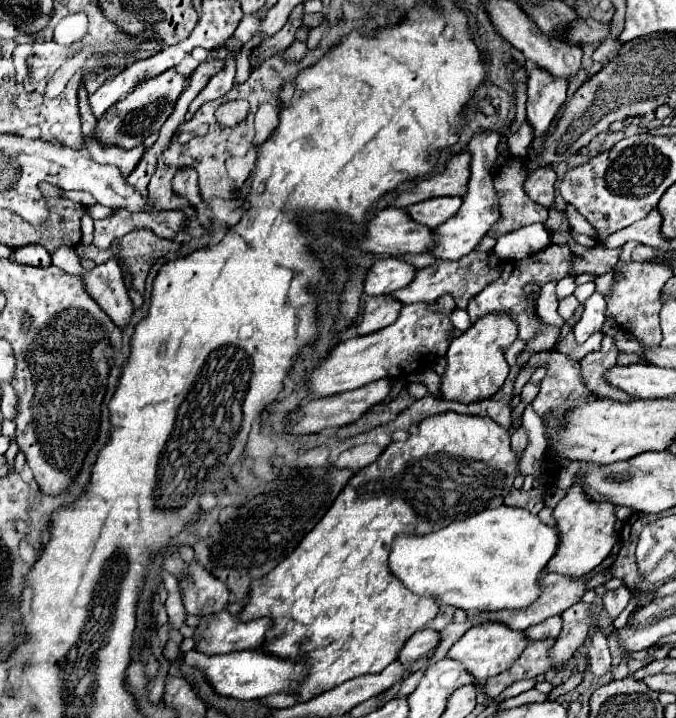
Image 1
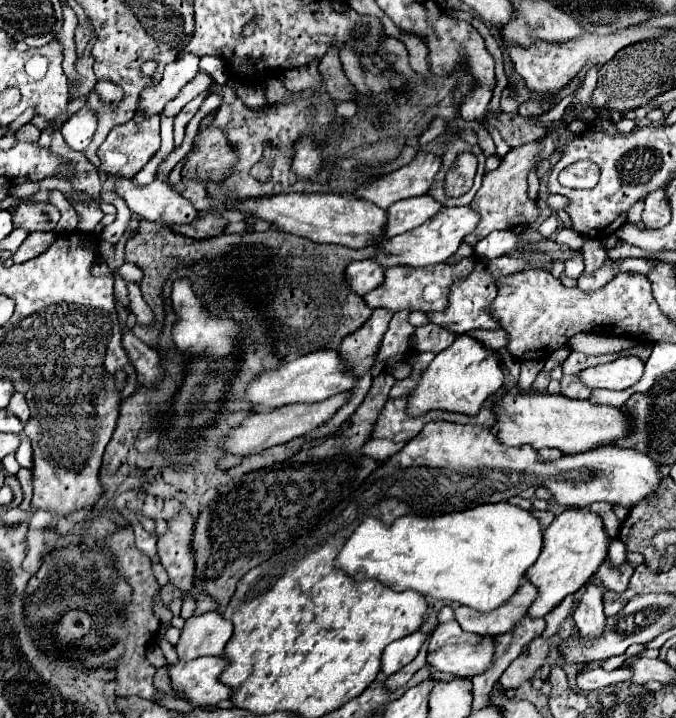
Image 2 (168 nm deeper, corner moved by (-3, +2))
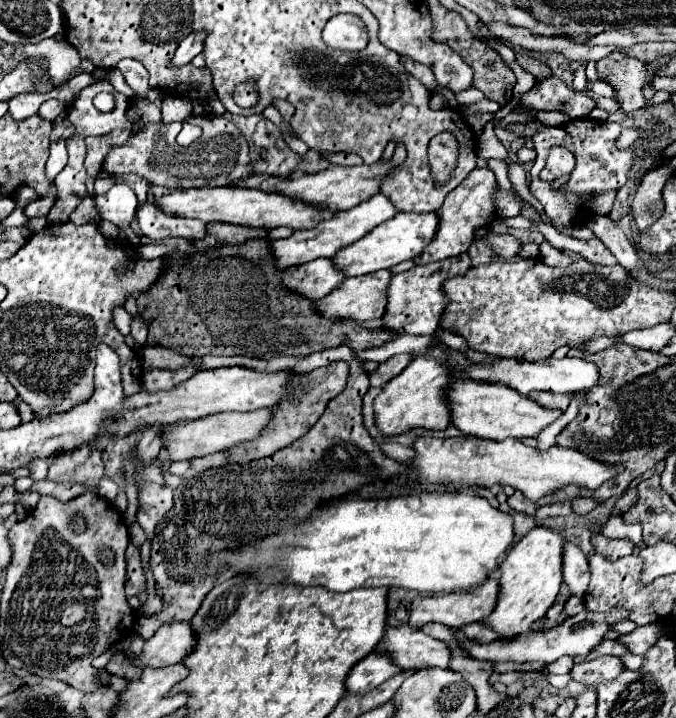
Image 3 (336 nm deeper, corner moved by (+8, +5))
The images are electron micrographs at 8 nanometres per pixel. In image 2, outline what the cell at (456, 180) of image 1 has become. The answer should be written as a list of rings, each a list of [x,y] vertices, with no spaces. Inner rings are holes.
[[[417,154],[409,164],[381,176],[379,180],[355,190],[357,198],[363,198],[383,210],[403,198],[423,196],[433,184],[433,178],[441,166],[437,154]]]

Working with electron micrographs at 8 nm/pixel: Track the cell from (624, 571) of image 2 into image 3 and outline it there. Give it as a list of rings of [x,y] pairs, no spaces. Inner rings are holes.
[[[592,535],[592,547],[594,547],[594,551],[596,553],[600,553],[600,555],[604,555],[606,559],[610,559],[610,561],[616,561],[616,559],[620,559],[620,557],[626,557],[626,555],[630,555],[630,553],[634,553],[634,543],[632,541],[628,541],[628,539],[608,539],[608,537],[604,537],[604,535]]]

